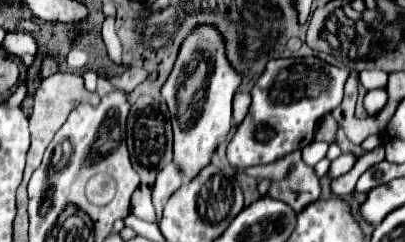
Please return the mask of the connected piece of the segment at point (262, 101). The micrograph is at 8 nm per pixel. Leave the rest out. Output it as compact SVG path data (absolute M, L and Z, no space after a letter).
M316 57L272 59L252 89L252 107L226 147L232 167L272 163L314 141L316 121L340 105L348 71Z

